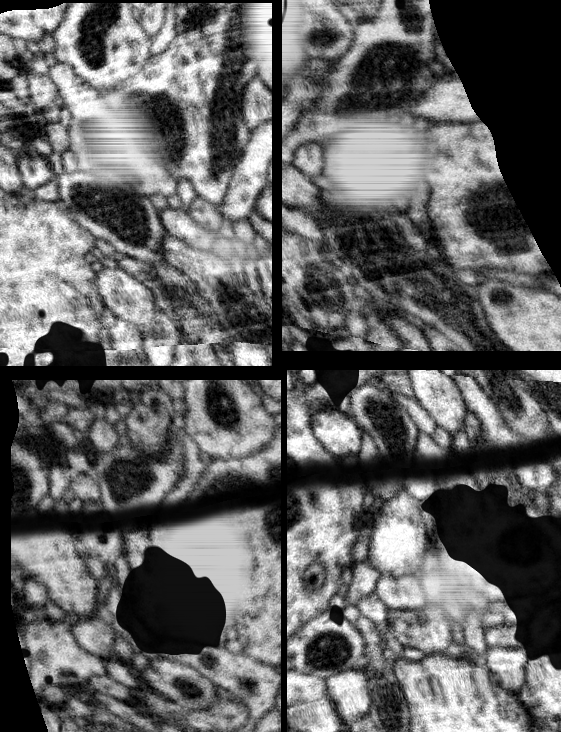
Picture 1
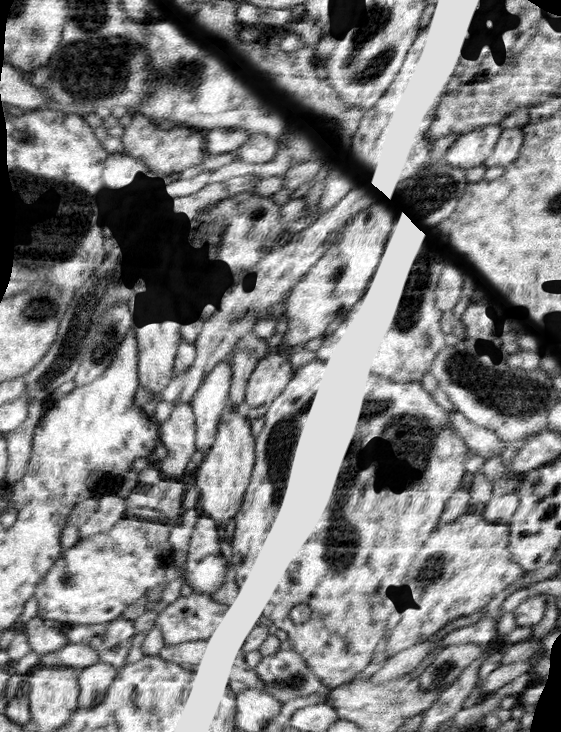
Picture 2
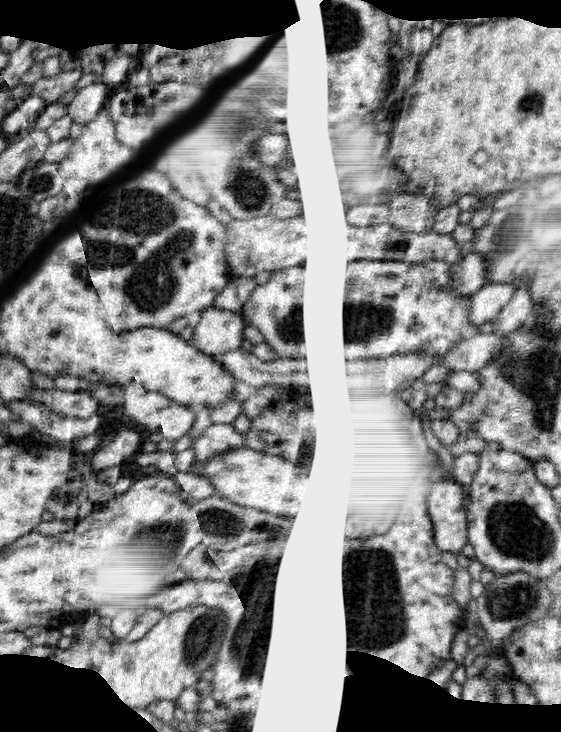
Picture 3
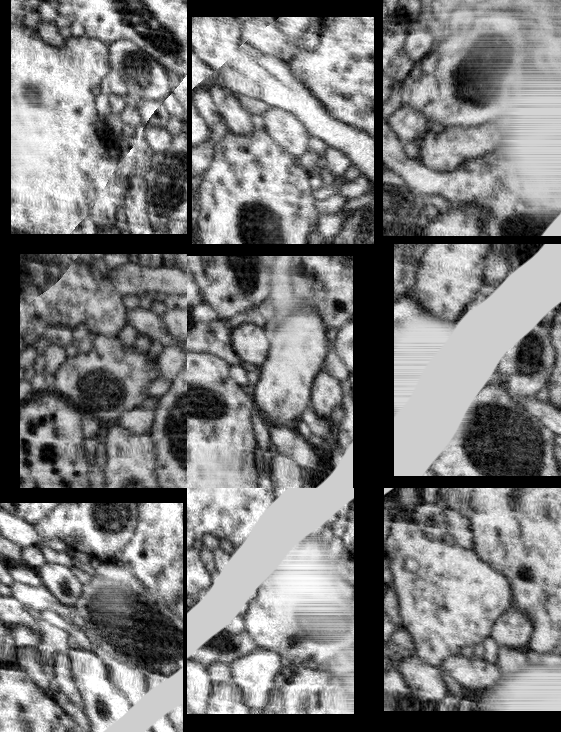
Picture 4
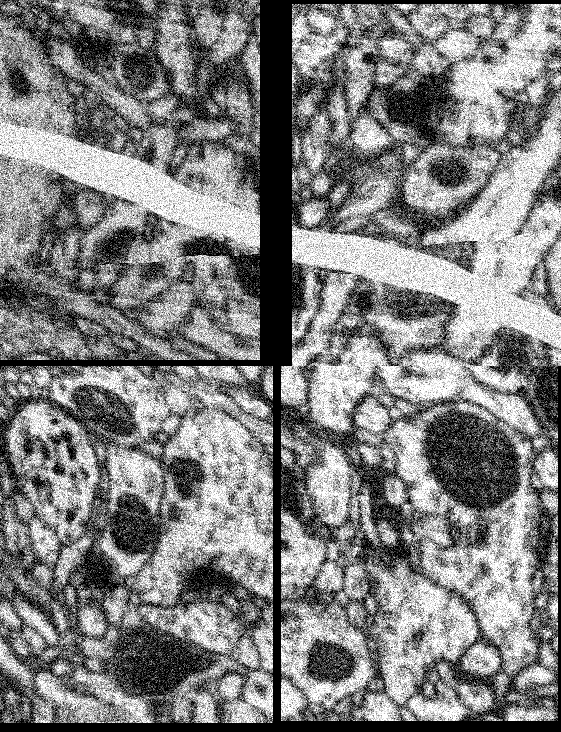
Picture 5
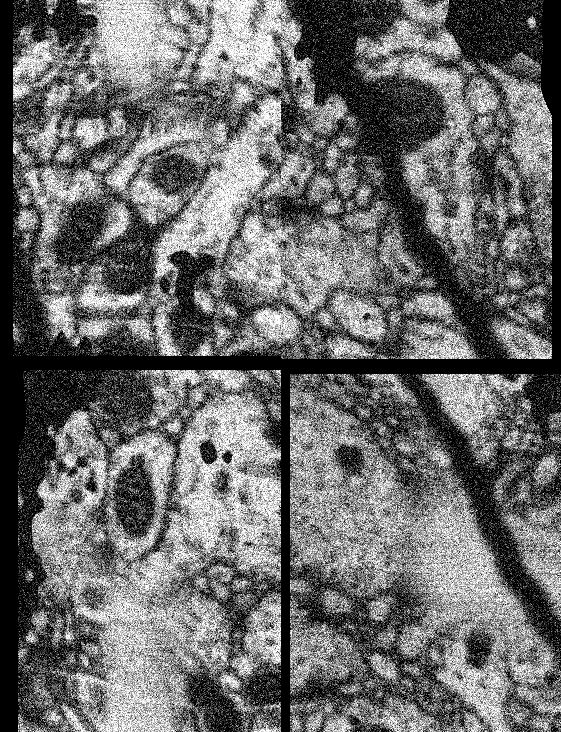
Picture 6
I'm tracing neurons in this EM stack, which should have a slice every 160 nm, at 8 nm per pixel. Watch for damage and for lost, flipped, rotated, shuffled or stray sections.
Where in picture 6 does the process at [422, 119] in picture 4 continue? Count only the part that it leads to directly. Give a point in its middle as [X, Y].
[90, 133]

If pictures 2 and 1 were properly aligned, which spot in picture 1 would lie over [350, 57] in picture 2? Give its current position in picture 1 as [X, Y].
[132, 43]

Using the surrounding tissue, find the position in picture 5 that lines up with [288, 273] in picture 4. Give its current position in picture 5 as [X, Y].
[332, 334]

